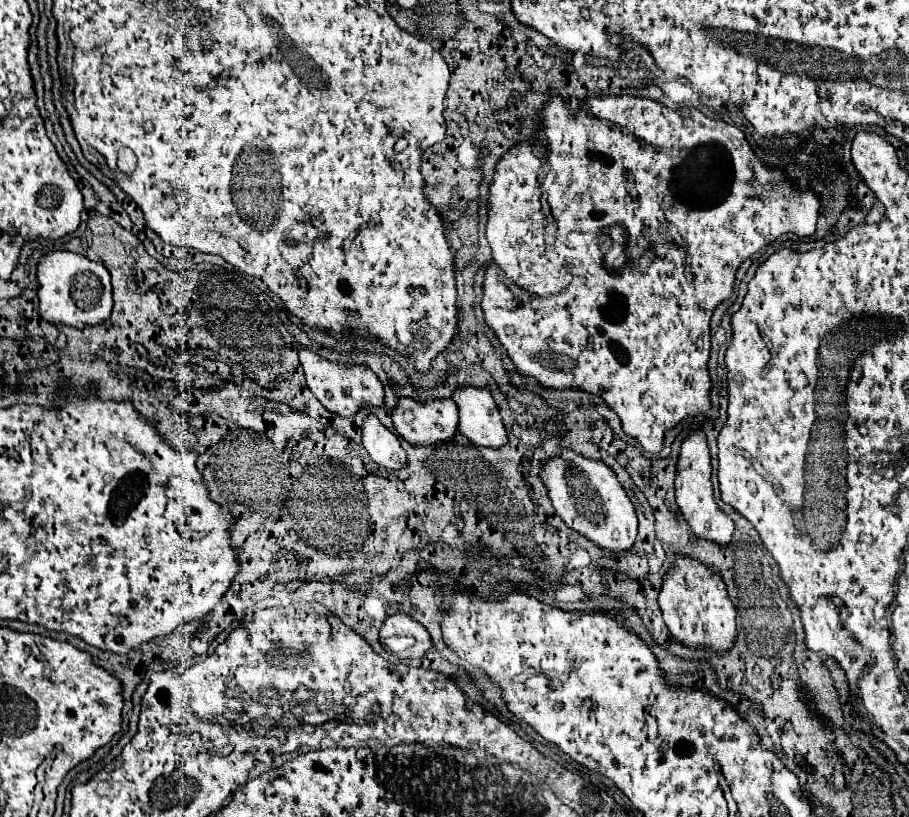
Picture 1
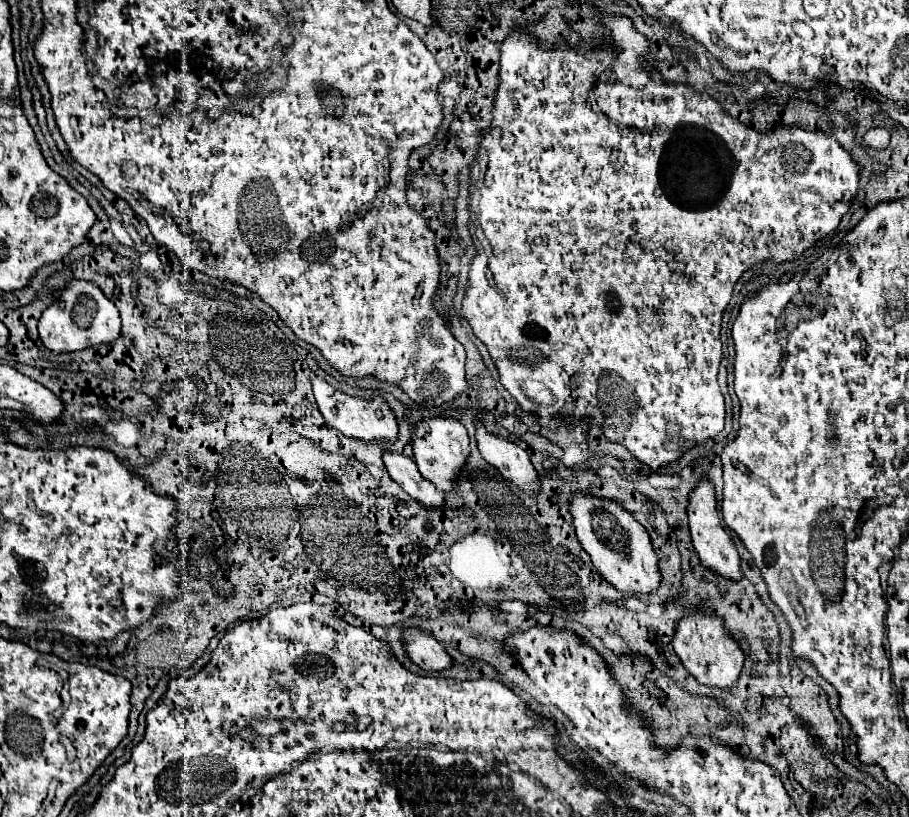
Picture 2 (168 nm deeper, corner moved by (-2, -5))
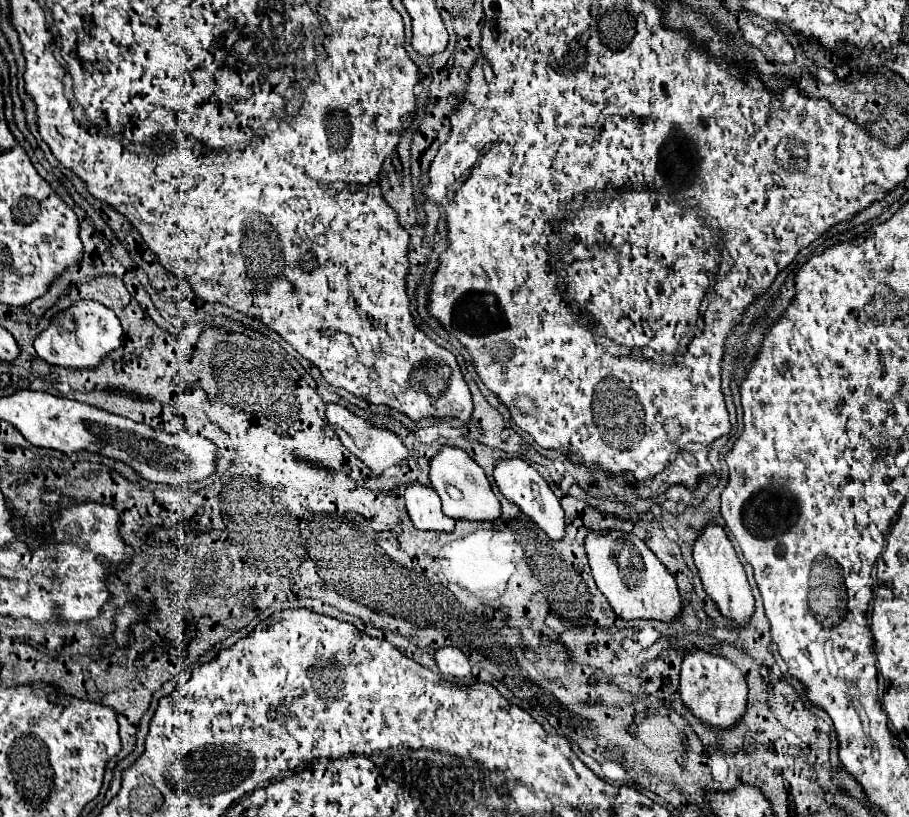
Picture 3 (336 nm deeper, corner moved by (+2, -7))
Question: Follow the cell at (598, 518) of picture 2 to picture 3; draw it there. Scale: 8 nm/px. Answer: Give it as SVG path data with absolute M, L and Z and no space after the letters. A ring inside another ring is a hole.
M616 530L606 536L590 532L586 538L586 552L596 586L608 598L616 616L624 620L642 618L670 624L682 614L682 598L676 580L640 538Z

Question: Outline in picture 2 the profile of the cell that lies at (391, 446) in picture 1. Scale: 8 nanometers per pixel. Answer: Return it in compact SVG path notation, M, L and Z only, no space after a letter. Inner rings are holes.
M384 450L382 462L388 474L392 476L392 480L396 480L412 498L418 498L420 504L430 506L430 508L444 506L442 492L438 492L438 488L418 472L414 458L404 456L400 452Z

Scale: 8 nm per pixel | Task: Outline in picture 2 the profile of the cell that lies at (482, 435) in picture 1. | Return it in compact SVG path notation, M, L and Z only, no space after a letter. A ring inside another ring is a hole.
M476 420L474 428L476 428L476 442L482 458L494 468L498 468L498 472L506 480L518 484L518 488L534 492L538 488L538 478L528 458L528 452L522 450L518 444L510 442L508 438L488 432L482 420Z

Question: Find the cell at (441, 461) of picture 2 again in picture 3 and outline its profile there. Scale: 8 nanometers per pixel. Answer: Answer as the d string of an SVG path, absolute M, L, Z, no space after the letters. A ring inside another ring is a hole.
M444 446L430 460L430 480L442 500L442 510L446 516L454 520L482 520L482 522L494 522L500 518L502 514L500 502L492 492L492 486L484 470L464 450Z

